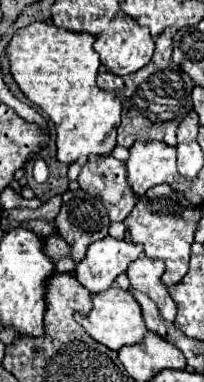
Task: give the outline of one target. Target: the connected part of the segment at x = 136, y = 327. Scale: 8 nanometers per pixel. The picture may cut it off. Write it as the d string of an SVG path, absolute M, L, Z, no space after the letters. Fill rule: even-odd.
M108 288L106 292L100 292L96 294L94 298L94 310L82 318L78 316L78 324L100 344L108 346L110 350L120 350L122 346L132 346L132 344L138 344L142 342L142 338L146 336L146 326L144 326L144 320L142 320L142 312L140 312L140 306L138 302L130 296L128 290L122 290L122 288Z

